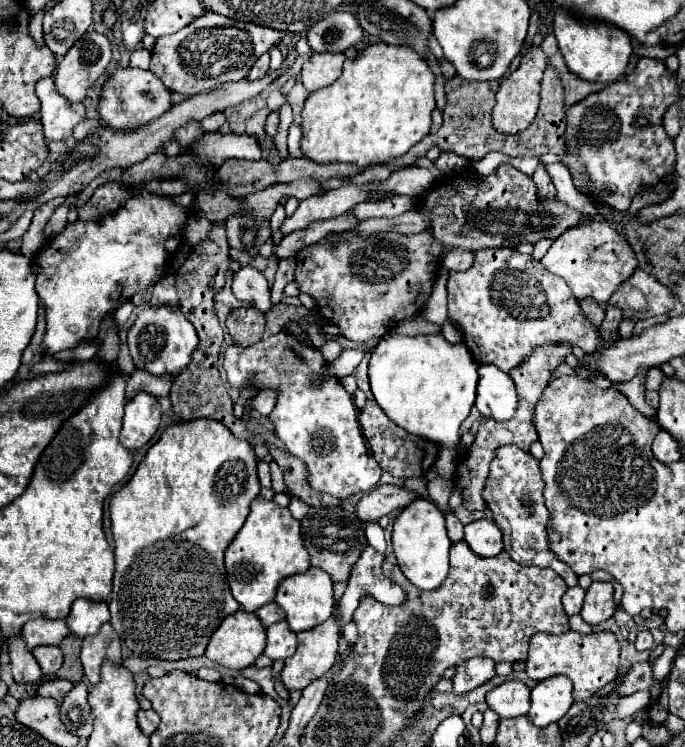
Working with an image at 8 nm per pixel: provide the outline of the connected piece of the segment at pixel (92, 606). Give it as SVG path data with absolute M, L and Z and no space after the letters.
M80 597L74 601L70 615L66 617L66 623L70 627L70 633L78 637L94 635L102 627L102 623L110 621L110 611L106 601L90 601L86 597Z

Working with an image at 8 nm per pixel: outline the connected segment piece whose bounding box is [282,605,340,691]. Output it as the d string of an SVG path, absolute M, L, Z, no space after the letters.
M334 605L334 617L330 617L326 625L298 633L296 653L286 659L286 665L282 669L282 681L286 689L304 689L310 685L310 681L322 677L322 673L334 667L338 655L338 639L338 605Z

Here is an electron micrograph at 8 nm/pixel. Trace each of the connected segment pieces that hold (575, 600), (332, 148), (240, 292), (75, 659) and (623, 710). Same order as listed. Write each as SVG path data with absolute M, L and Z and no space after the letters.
M568 587L568 591L564 593L564 597L562 597L562 605L564 605L564 611L568 613L568 615L576 615L576 613L580 613L580 609L582 609L582 603L584 603L584 589L582 587Z
M376 43L366 47L356 59L344 61L342 75L326 89L308 95L302 111L302 151L316 163L354 163L368 167L392 157L402 157L412 145L430 133L434 101L434 73L428 61L408 45Z
M244 265L238 273L234 273L232 293L240 301L246 301L252 307L256 307L260 313L268 313L274 307L270 301L270 285L266 277L248 265Z
M60 645L62 653L64 653L64 665L56 673L56 677L68 679L74 685L84 679L84 669L80 665L80 647L82 645Z
M638 691L630 697L622 697L616 703L616 713L614 719L626 719L650 705L650 691Z

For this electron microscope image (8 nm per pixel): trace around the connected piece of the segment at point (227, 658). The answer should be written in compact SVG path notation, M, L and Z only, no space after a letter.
M238 609L218 625L206 647L206 657L228 669L250 667L266 647L266 627L256 613Z

